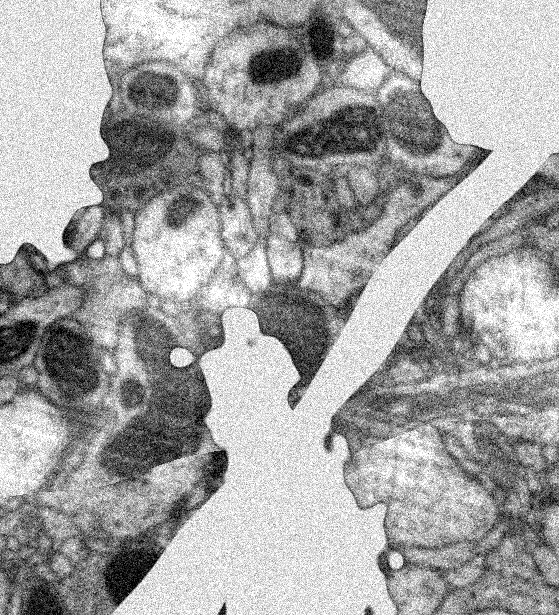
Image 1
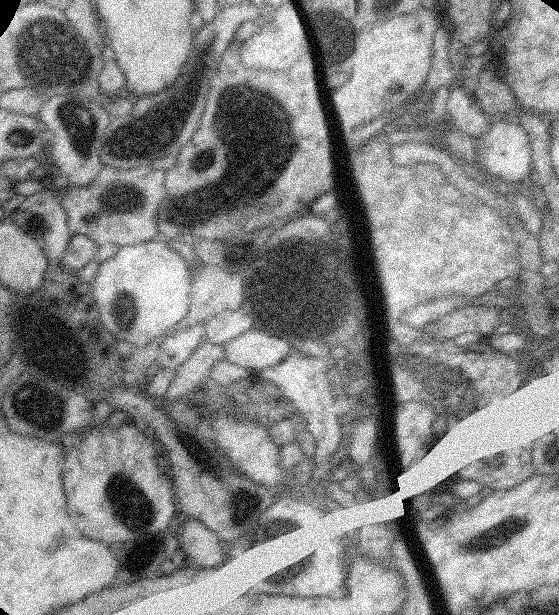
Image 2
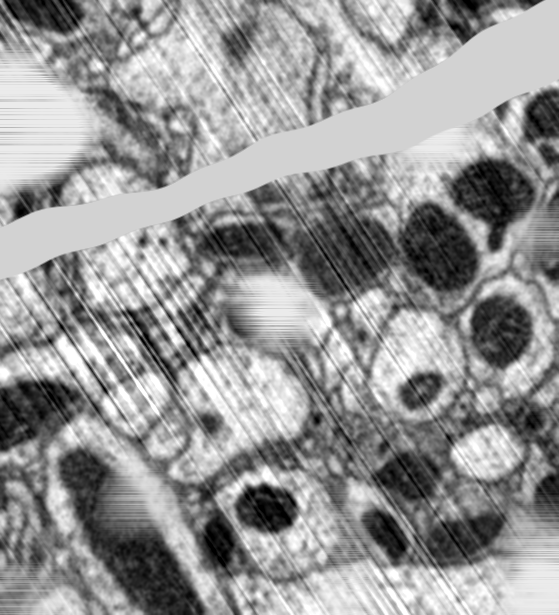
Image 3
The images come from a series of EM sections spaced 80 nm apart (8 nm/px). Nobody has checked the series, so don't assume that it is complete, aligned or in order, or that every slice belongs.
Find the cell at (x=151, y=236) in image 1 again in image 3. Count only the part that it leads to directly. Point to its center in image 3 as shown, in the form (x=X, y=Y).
(x=419, y=371)

